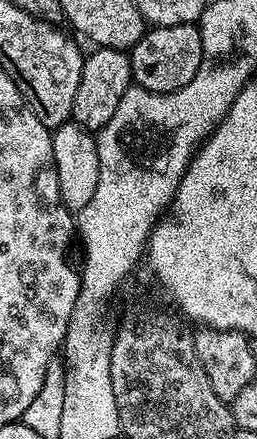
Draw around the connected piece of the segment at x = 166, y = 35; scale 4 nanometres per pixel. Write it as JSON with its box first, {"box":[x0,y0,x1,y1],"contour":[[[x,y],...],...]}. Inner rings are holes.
{"box":[129,24,202,93],"contour":[[[197,24],[159,25],[147,28],[146,33],[129,49],[133,84],[150,93],[171,93],[188,87],[200,71],[202,40]]]}

